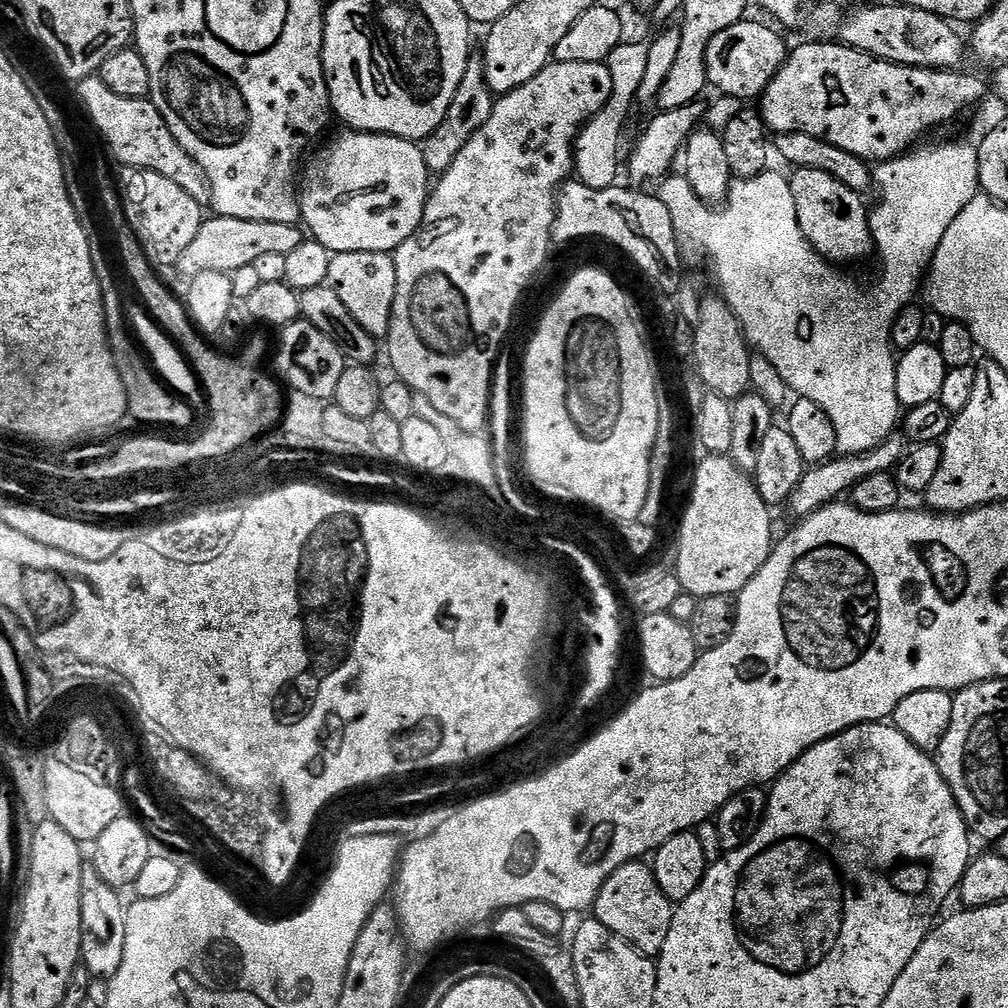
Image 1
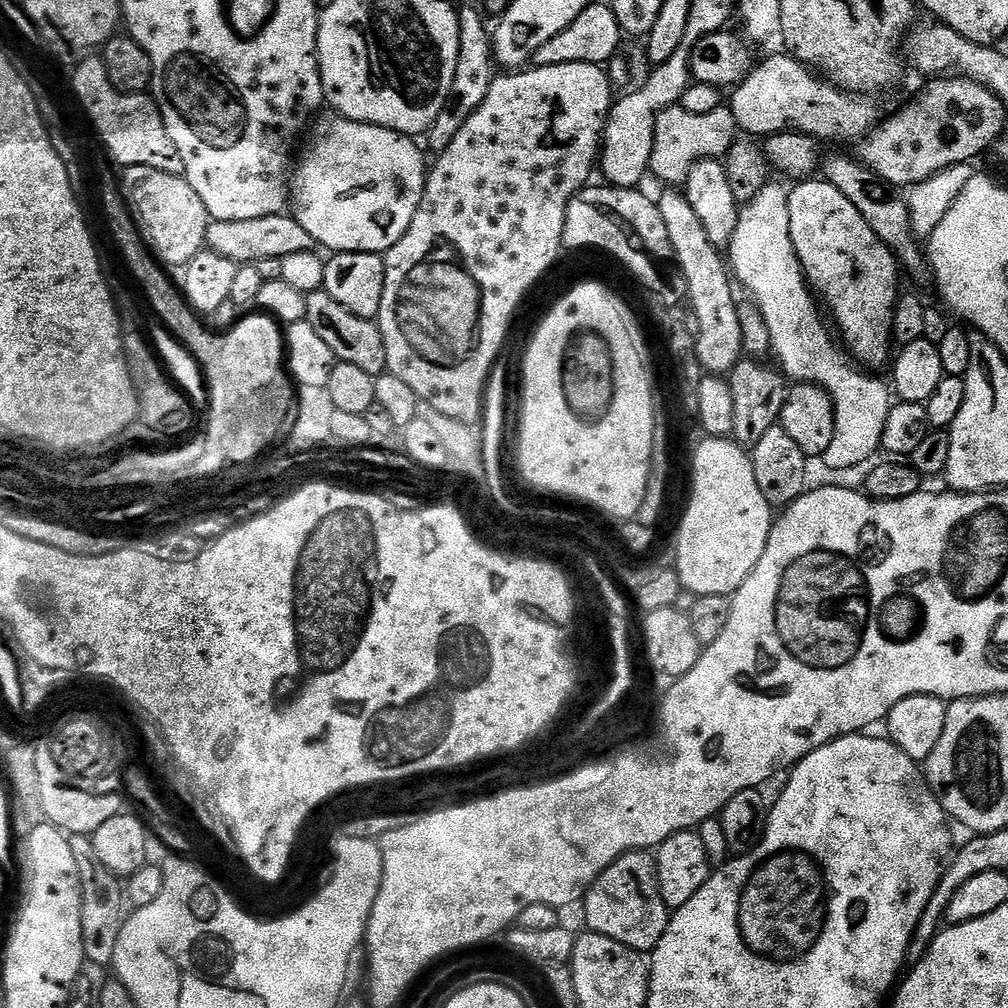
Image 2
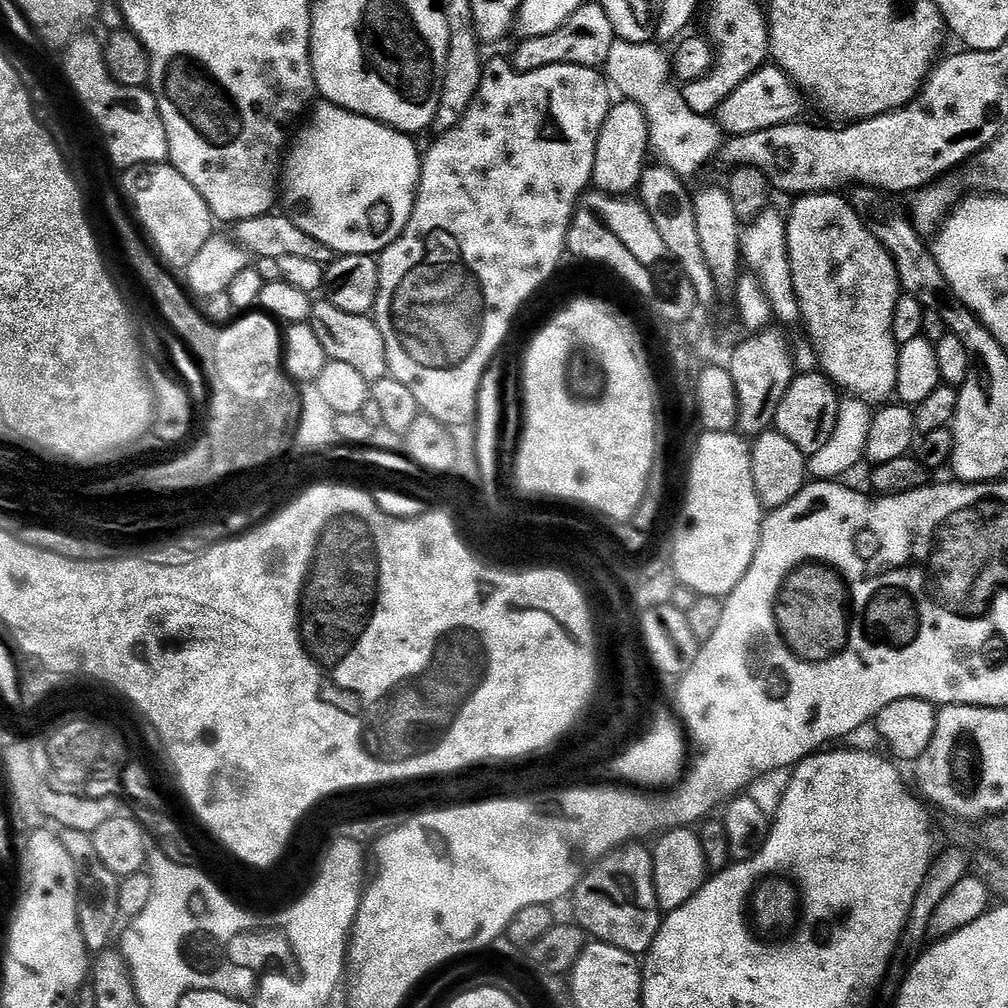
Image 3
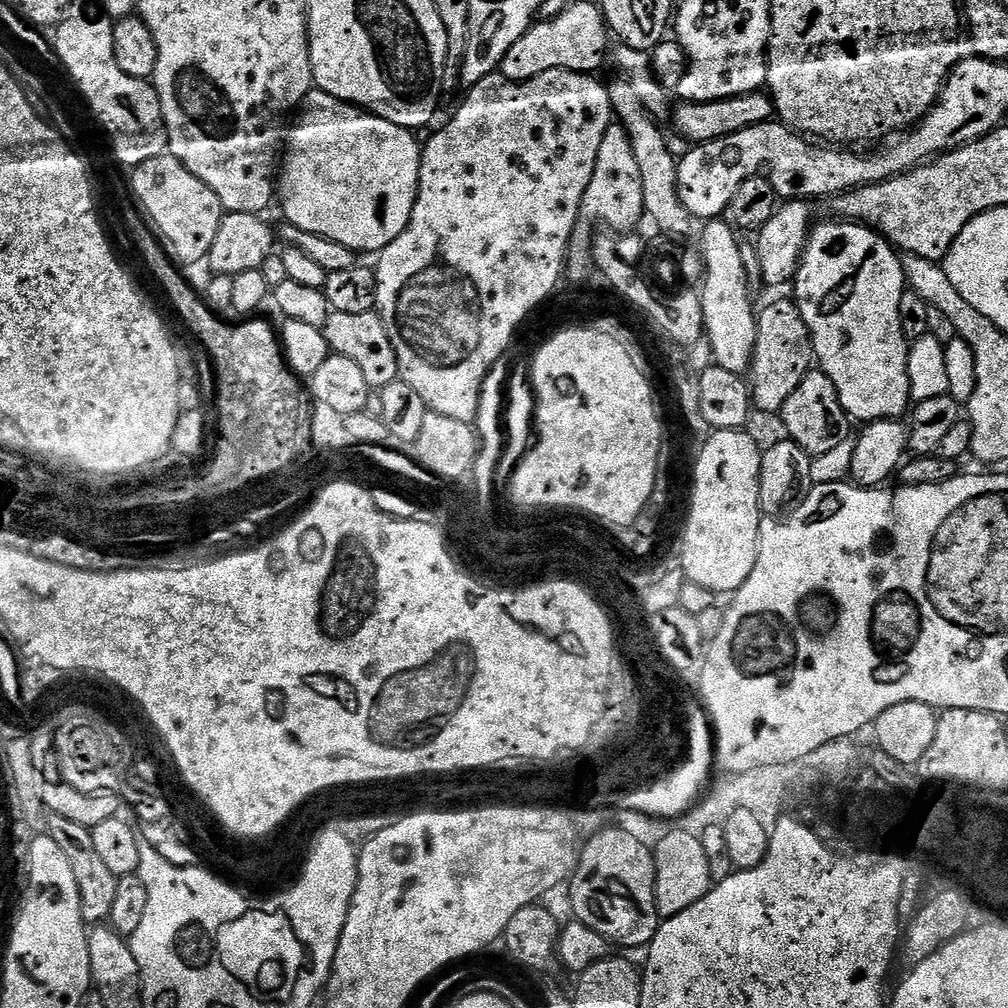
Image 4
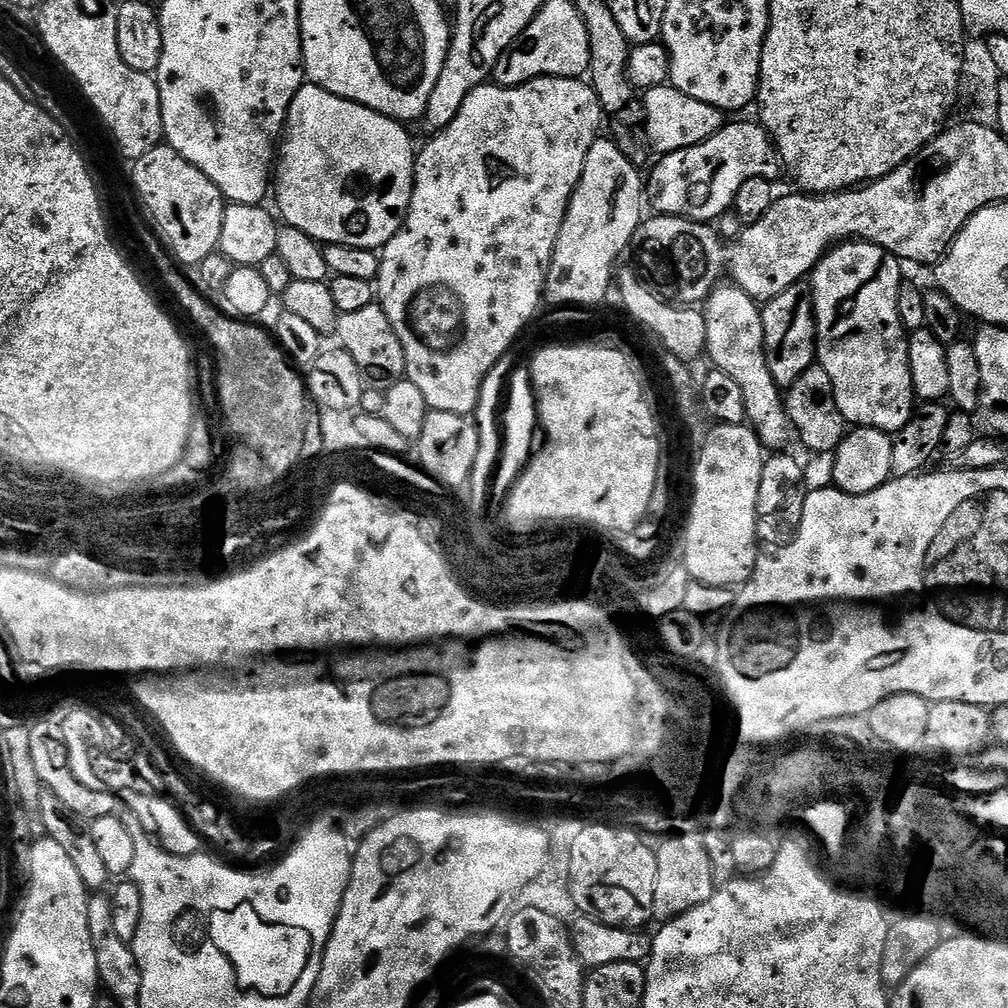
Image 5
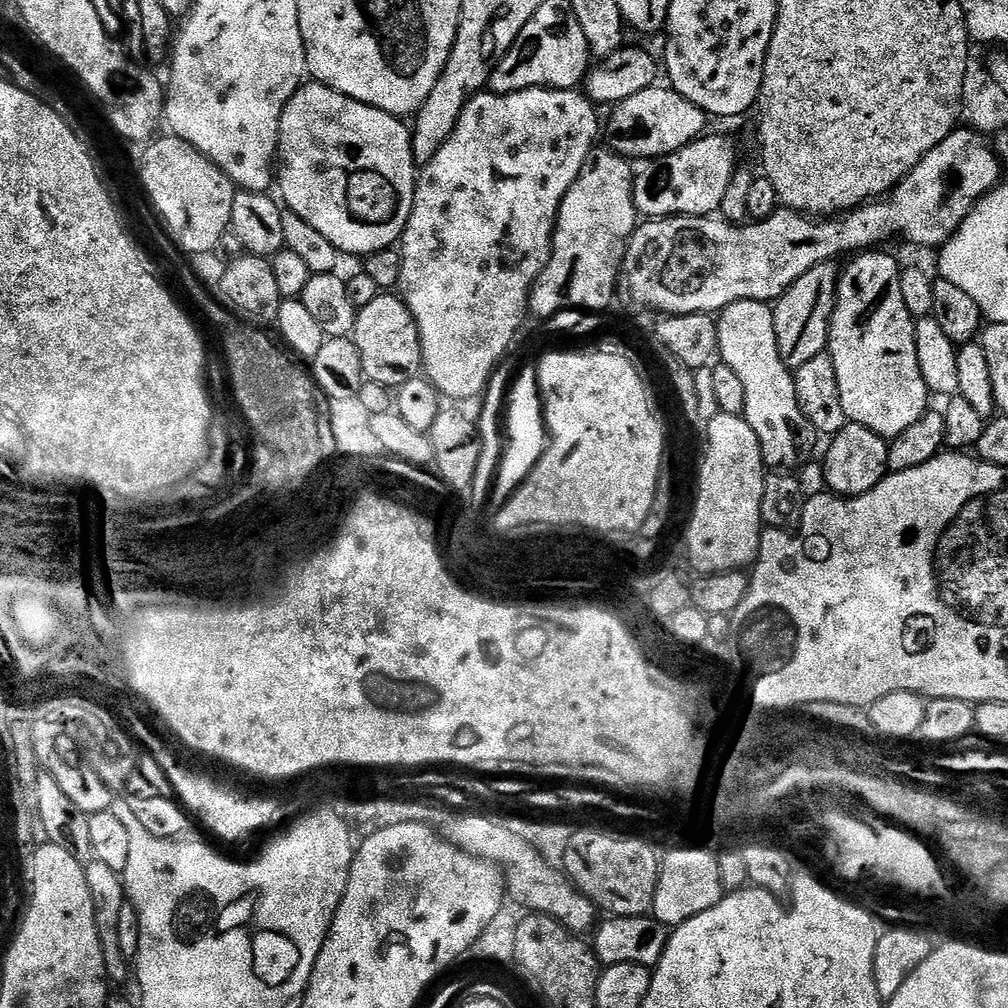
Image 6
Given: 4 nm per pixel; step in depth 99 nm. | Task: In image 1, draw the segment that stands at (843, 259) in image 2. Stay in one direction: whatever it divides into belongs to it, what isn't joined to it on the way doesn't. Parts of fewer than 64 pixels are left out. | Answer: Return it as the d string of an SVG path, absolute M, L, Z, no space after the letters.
M813 168L795 169L791 173L790 183L794 206L798 210L798 226L818 255L837 266L848 266L844 264L873 255L872 231L868 221L870 208L864 205L865 197L861 193L830 178L830 174L822 174L822 170Z

